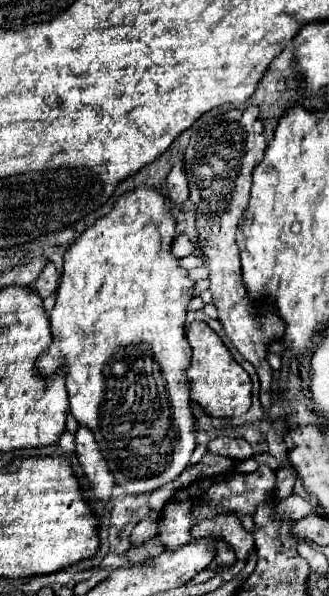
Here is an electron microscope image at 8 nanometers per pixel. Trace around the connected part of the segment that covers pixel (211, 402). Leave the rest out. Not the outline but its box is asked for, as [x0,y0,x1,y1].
[187,320,251,418]

